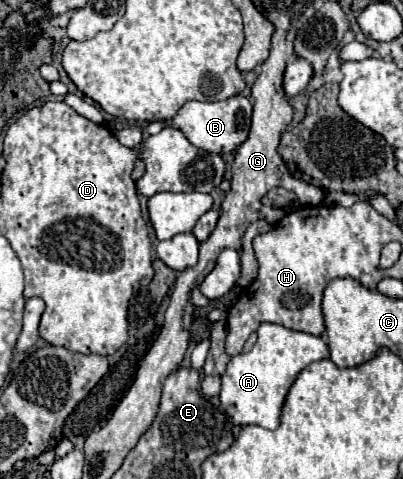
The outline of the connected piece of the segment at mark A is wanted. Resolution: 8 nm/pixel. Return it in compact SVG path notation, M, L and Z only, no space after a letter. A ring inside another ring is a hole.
M270 322L260 324L256 334L258 334L258 340L248 352L242 352L230 358L228 368L222 374L220 402L234 424L238 426L258 424L262 428L274 430L280 424L280 408L296 376L308 364L328 358L330 348L322 336L296 332Z

